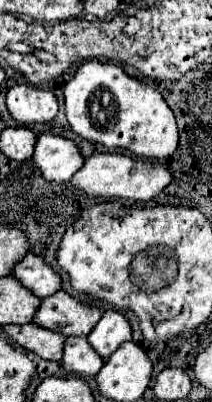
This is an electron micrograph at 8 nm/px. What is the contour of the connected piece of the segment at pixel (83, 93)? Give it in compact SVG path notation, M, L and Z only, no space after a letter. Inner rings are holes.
M83 63L65 85L65 113L77 135L107 149L129 151L145 159L165 159L177 151L177 123L161 93L129 77L115 63Z

